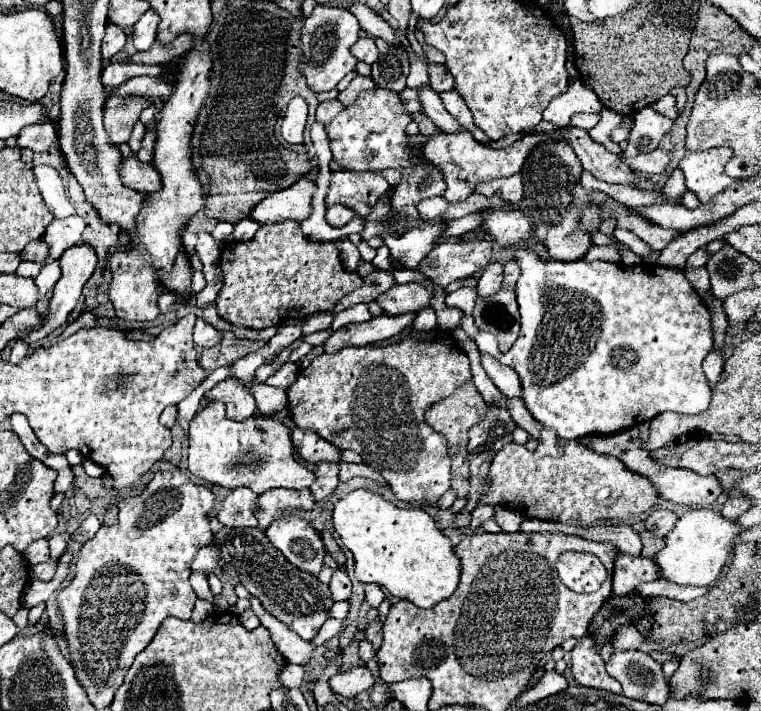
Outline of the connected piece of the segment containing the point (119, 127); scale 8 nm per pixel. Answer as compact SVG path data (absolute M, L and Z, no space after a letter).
M111 97L105 103L103 121L105 121L105 129L109 133L109 143L113 147L119 147L121 143L129 141L135 121L139 121L141 111L147 109L149 105L151 103L143 97L129 97L129 99Z

